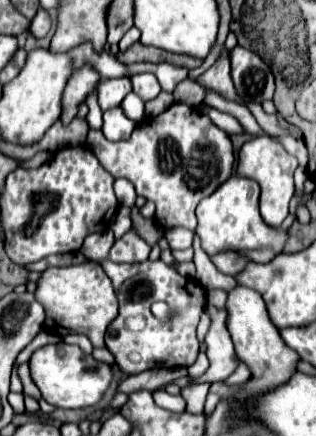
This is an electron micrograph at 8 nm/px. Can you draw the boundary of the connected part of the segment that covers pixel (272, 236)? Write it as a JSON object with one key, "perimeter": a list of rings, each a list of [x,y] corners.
{"perimeter":[[[232,175],[212,195],[200,201],[196,209],[196,215],[198,215],[196,233],[200,235],[202,249],[208,255],[214,255],[220,251],[236,251],[242,257],[248,257],[250,261],[268,263],[270,259],[282,253],[282,247],[288,235],[282,229],[274,229],[262,221],[258,213],[258,195],[260,195],[260,187],[256,181]]]}

